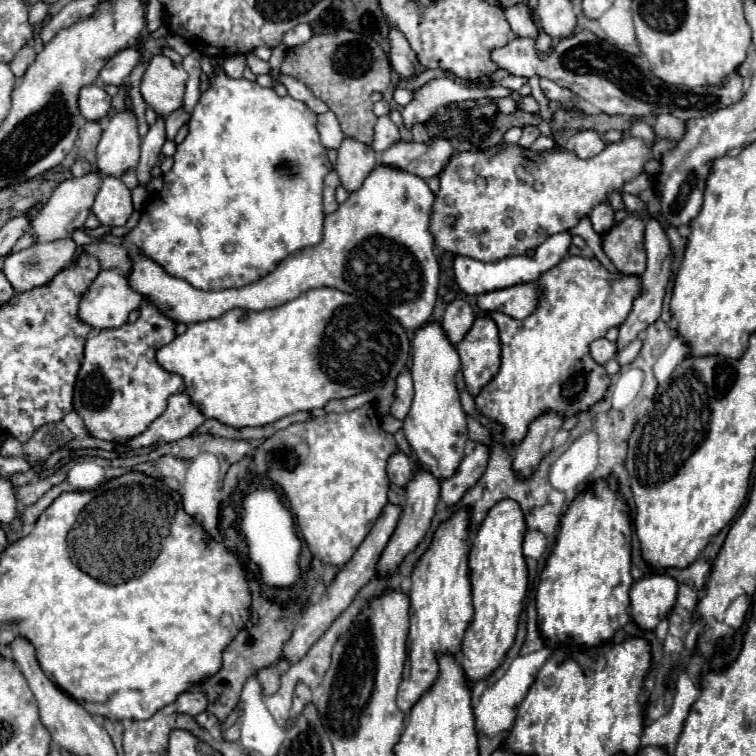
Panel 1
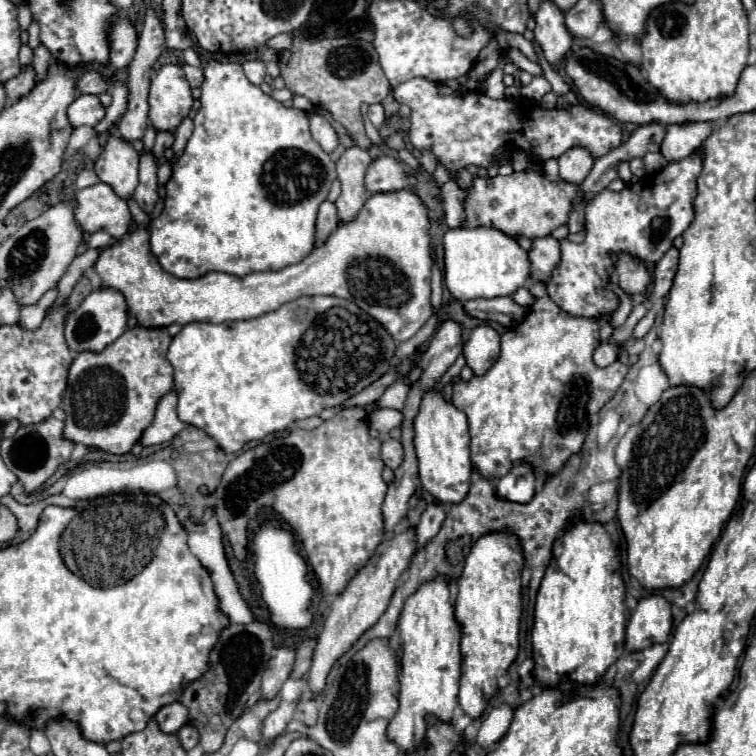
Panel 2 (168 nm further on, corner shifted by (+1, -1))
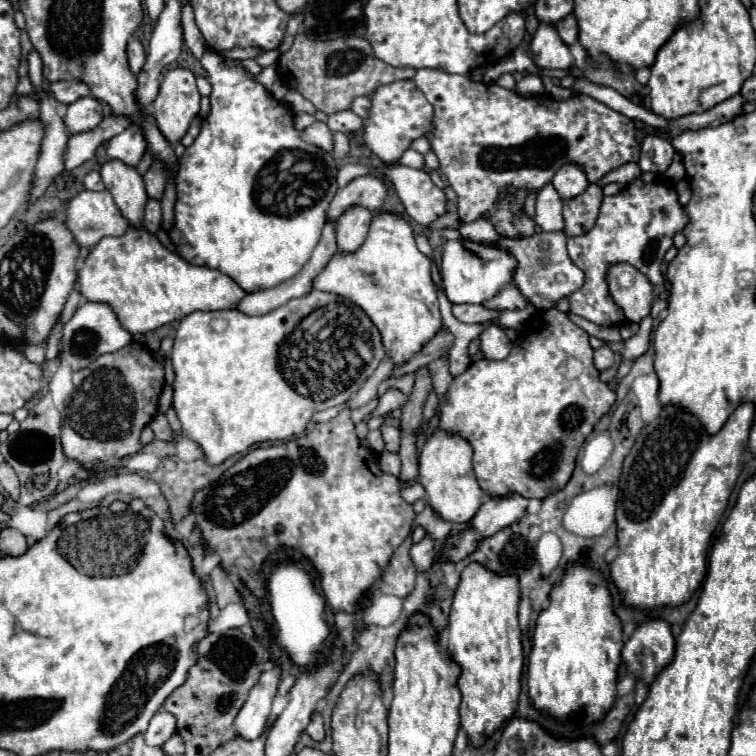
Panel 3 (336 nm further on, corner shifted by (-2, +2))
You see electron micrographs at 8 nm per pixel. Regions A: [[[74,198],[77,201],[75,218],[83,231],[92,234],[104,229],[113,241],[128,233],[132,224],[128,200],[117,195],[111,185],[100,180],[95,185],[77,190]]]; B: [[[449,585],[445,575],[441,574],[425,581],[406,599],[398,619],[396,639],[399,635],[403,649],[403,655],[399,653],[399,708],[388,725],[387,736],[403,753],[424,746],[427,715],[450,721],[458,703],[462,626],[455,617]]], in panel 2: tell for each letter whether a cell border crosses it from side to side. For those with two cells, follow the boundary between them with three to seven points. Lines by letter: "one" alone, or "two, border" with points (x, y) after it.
A: one
B: one

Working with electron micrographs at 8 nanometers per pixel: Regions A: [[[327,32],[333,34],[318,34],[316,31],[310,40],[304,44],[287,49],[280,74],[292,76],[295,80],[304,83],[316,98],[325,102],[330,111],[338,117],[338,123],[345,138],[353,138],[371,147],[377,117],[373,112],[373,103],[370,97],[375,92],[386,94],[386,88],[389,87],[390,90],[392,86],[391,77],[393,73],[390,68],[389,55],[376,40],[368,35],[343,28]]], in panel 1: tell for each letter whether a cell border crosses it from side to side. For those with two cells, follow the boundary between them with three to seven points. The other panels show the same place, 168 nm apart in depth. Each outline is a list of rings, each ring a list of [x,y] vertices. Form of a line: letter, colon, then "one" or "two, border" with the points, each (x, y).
A: one

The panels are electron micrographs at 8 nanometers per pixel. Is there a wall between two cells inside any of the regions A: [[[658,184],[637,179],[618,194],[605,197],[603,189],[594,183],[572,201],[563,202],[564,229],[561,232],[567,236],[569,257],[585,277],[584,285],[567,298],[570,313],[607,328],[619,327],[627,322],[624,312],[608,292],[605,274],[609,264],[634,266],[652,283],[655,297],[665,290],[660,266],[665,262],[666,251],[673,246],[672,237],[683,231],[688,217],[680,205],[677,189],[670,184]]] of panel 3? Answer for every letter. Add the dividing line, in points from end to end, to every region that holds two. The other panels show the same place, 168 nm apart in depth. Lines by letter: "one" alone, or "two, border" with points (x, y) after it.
A: two, border (605, 197), (600, 203), (597, 217), (592, 227), (584, 233), (567, 237)

